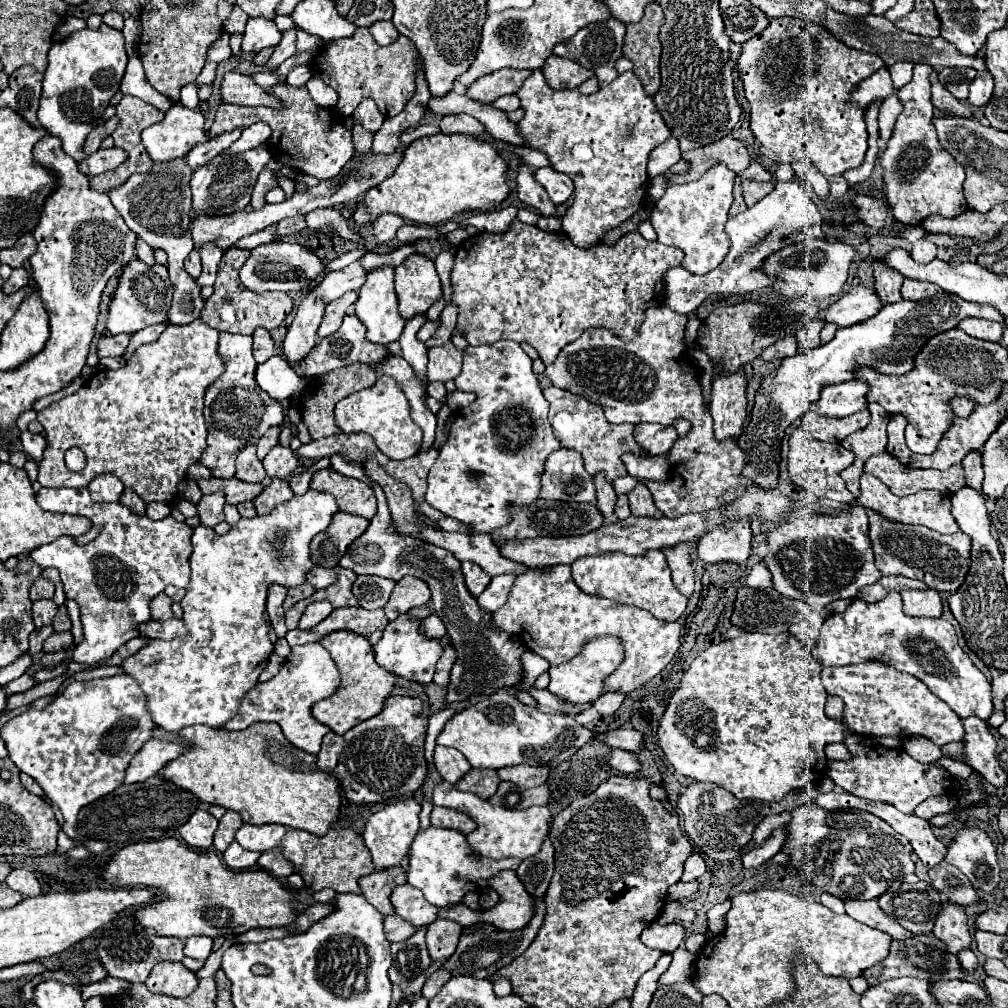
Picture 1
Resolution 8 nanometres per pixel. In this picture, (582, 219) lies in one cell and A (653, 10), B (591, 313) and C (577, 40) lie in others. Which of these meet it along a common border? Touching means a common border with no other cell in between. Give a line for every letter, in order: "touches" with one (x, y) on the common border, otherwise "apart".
A: touches (641, 84)
B: touches (578, 245)
C: touches (608, 83)

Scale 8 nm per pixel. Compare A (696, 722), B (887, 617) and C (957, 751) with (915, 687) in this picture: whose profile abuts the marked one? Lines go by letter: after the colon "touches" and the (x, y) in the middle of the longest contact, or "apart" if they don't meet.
A: touches (822, 683)
B: touches (907, 673)
C: touches (951, 741)

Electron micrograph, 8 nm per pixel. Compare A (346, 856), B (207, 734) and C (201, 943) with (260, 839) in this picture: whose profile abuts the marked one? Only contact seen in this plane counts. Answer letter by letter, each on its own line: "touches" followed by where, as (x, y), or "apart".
A: touches (282, 837)
B: touches (266, 823)
C: apart

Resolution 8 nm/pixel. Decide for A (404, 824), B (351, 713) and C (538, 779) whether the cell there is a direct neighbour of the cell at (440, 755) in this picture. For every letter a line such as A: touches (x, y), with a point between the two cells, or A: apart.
A: apart
B: apart
C: apart

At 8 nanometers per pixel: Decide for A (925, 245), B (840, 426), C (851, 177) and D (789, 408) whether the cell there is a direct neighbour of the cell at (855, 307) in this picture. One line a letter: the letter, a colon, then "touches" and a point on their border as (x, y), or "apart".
A: apart
B: apart
C: apart
D: touches (864, 319)

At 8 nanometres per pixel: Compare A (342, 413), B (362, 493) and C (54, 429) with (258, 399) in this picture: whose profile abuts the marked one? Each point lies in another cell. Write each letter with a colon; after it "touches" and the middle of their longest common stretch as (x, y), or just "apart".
A: apart
B: apart
C: touches (207, 390)

